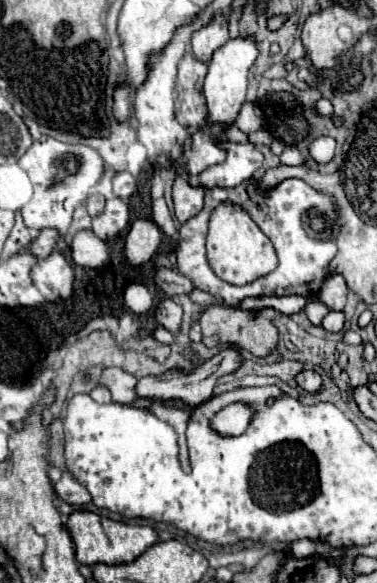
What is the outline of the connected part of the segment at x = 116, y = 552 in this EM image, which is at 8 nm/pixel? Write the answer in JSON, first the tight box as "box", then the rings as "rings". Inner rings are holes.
{"box":[67,510,159,566],"rings":[[[79,510],[69,516],[67,528],[77,546],[77,552],[75,552],[77,560],[87,566],[93,566],[97,562],[103,562],[103,564],[133,562],[137,556],[141,556],[141,552],[145,552],[145,548],[153,546],[159,540],[157,530],[151,526],[137,526],[137,524],[129,526],[125,522],[115,522],[111,518],[97,516],[93,512],[79,512]]]}

